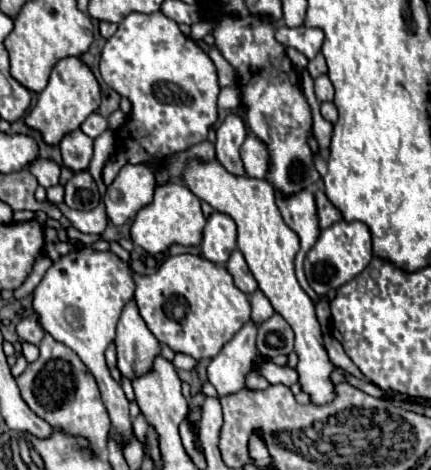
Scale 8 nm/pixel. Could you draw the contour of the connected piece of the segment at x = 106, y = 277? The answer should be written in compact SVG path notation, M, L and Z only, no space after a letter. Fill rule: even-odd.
M81 248L77 252L69 252L61 256L43 276L41 284L33 292L33 308L39 314L41 328L51 334L57 342L69 346L79 354L81 360L89 366L93 372L101 398L107 406L109 418L111 418L111 436L117 440L117 432L125 432L129 428L131 416L129 416L129 400L119 386L119 382L111 377L110 371L105 366L105 348L115 338L115 326L121 316L121 308L133 298L135 284L131 278L129 264L119 260L113 252L97 252L91 248ZM65 308L77 310L79 326L75 328L65 318Z

